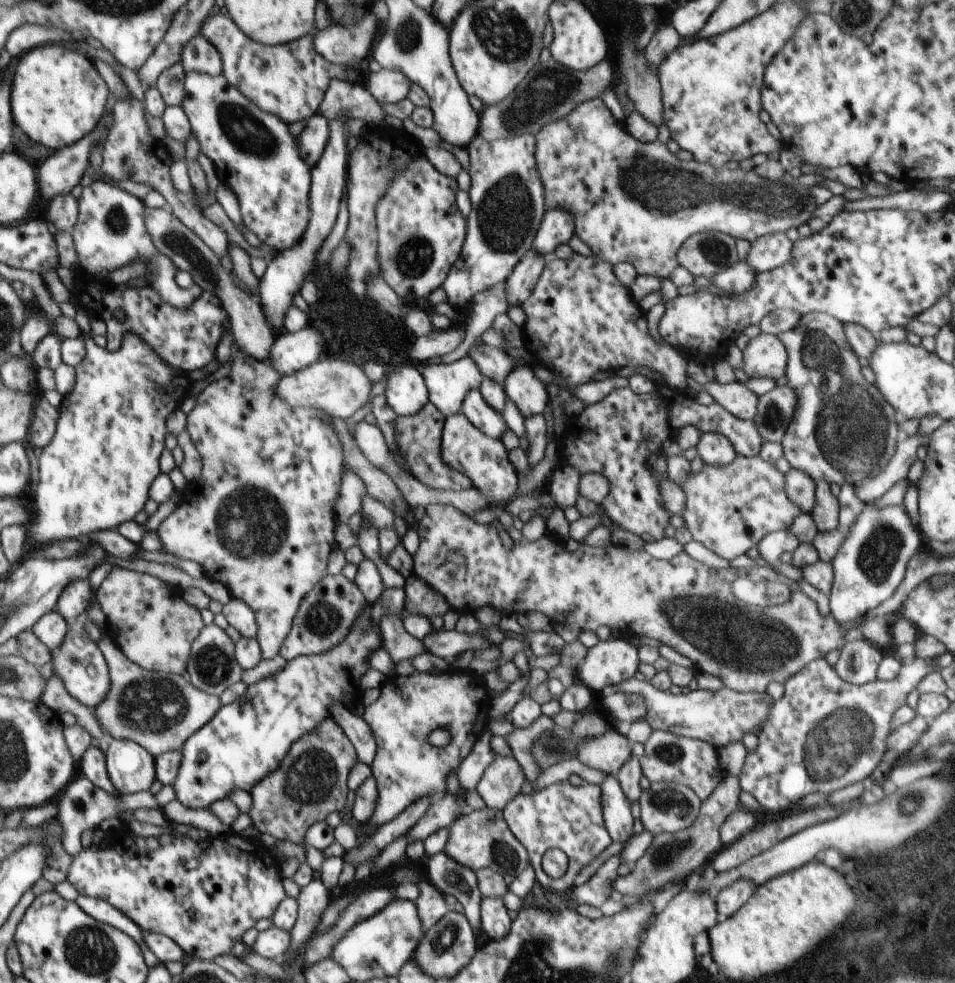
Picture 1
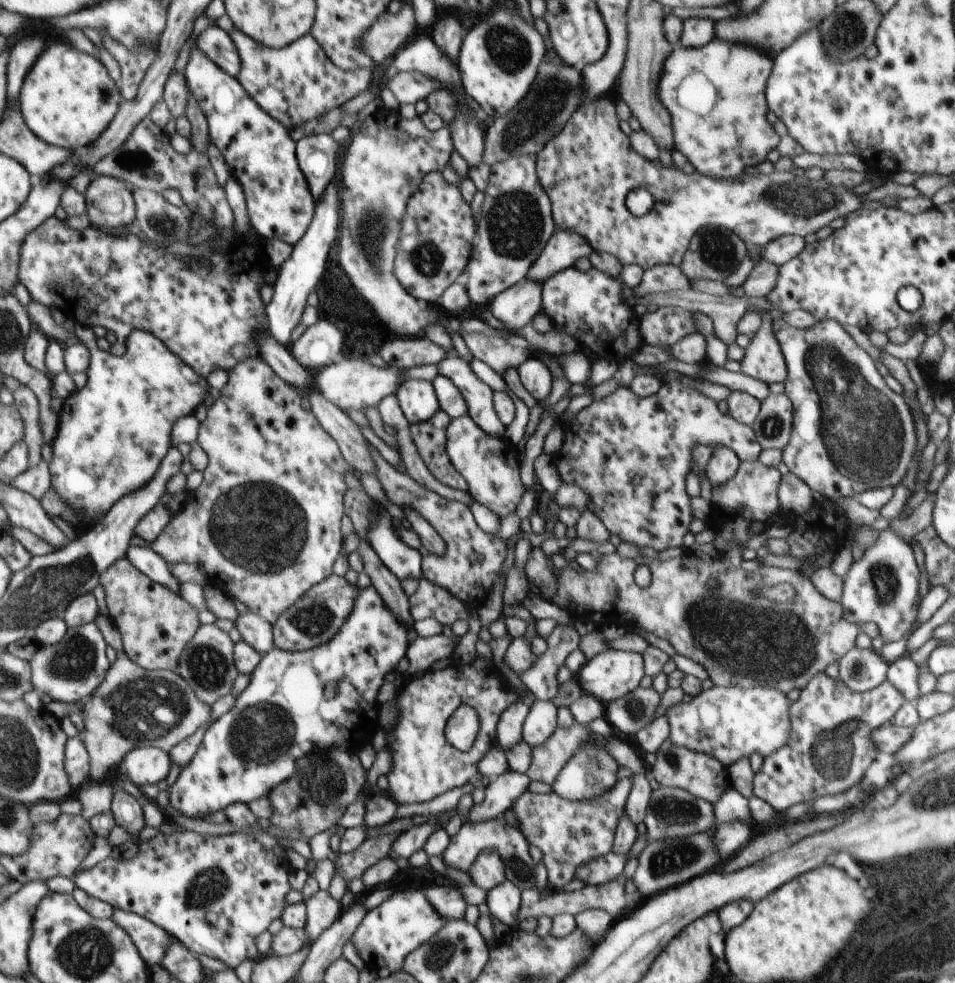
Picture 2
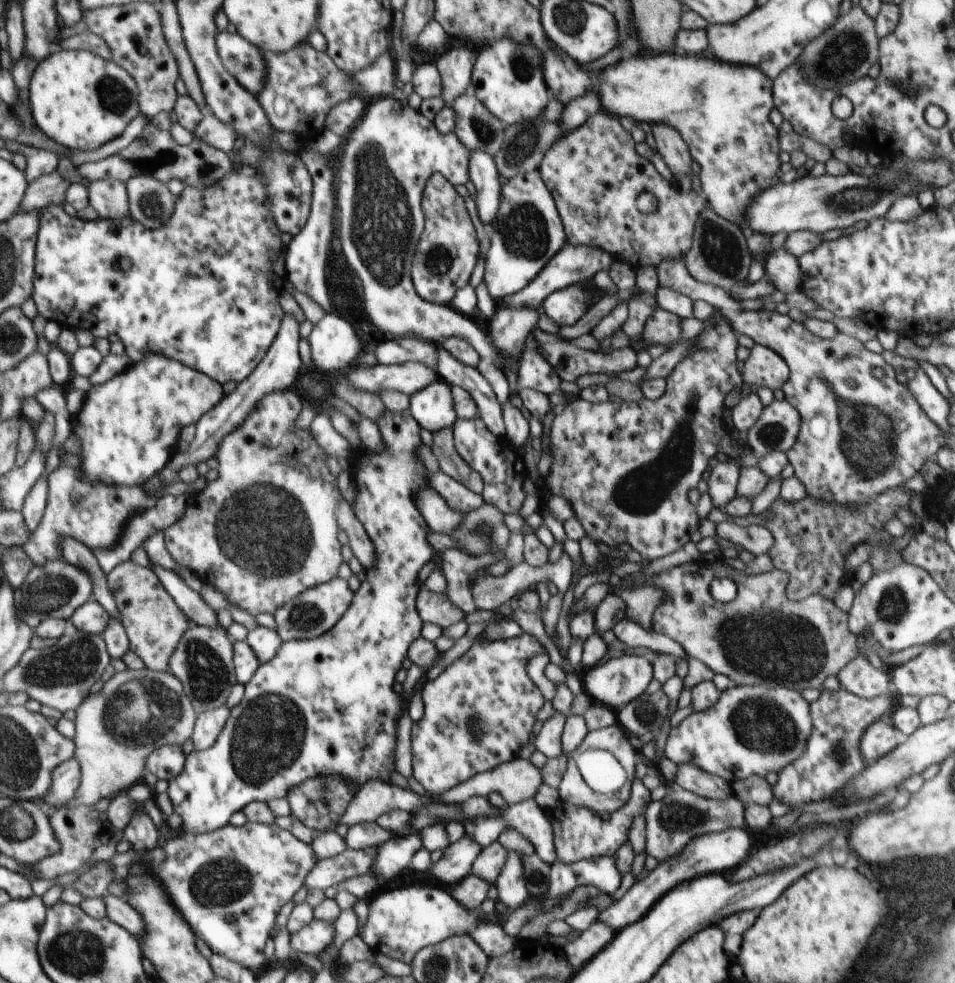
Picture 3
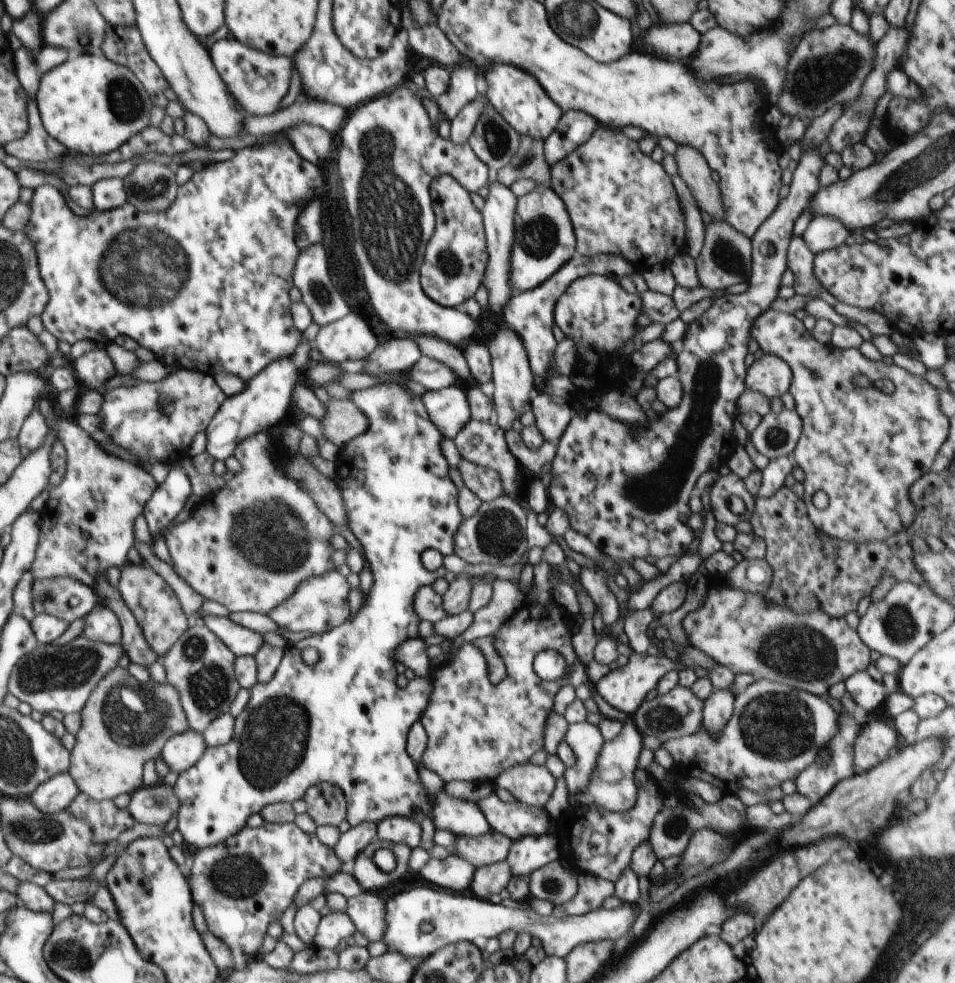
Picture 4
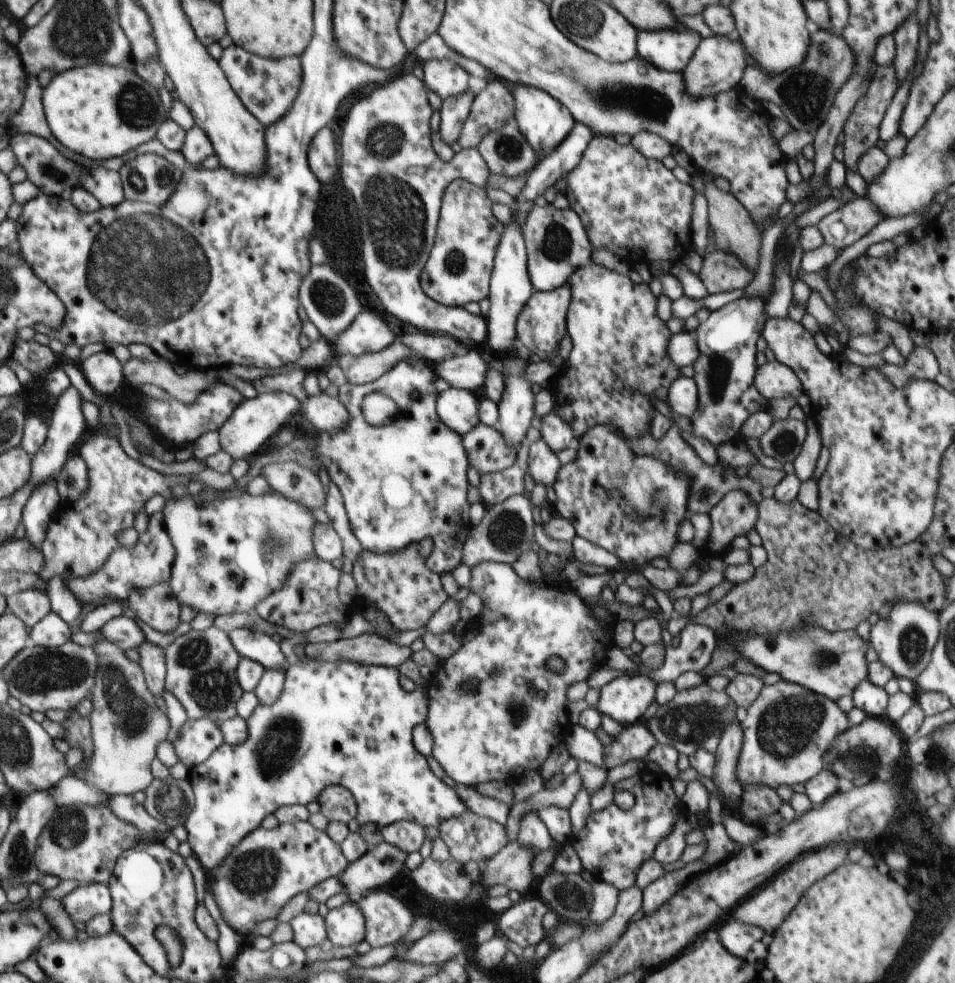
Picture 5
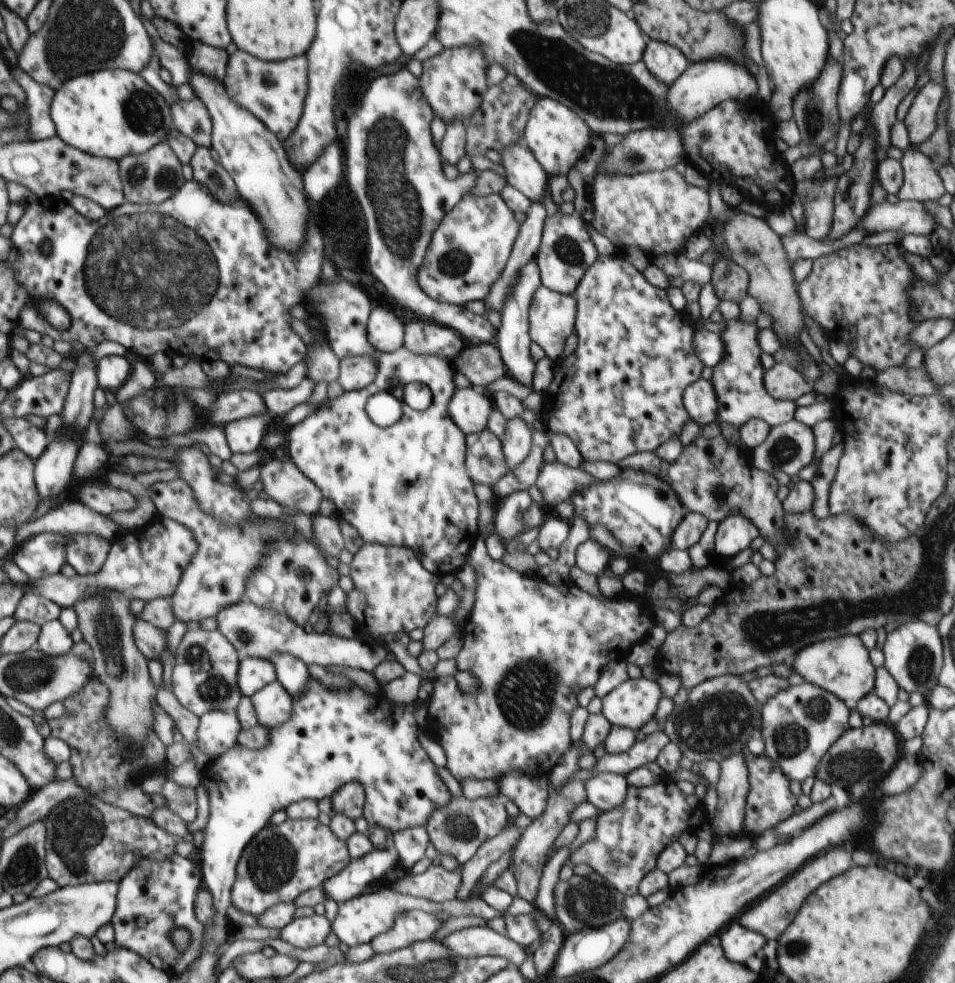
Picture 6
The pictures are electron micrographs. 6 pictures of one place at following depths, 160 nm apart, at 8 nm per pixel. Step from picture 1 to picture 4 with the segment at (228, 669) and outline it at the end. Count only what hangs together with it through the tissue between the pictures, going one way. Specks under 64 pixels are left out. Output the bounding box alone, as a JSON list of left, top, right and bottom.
[161,622,240,733]

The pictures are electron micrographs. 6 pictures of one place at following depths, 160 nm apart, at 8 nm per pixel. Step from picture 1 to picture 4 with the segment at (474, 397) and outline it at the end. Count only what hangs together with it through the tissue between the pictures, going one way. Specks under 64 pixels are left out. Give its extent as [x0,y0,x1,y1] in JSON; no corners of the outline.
[413,335,479,387]

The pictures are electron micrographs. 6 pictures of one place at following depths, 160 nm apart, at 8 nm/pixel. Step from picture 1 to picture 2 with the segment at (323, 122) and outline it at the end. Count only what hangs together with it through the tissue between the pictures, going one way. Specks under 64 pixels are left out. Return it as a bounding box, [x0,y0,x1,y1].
[296,133,338,203]

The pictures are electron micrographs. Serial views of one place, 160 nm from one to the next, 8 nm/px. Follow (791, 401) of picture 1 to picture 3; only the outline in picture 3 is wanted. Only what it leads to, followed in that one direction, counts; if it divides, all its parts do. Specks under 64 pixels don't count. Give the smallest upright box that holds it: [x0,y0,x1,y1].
[747,400,801,459]

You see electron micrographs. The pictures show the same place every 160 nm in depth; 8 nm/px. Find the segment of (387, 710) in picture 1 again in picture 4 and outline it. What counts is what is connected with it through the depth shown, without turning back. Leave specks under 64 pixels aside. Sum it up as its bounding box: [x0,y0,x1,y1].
[419,600,577,784]

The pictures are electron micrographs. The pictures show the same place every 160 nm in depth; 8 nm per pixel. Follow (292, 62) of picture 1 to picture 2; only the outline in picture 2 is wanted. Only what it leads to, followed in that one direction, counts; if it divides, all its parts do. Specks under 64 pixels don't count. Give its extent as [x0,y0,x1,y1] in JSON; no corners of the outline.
[229,28,372,132]

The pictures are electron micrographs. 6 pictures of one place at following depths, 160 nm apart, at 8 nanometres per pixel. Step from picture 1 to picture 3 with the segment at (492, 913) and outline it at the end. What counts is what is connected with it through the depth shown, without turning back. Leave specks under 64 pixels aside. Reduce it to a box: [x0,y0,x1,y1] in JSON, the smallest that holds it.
[494,850,530,909]

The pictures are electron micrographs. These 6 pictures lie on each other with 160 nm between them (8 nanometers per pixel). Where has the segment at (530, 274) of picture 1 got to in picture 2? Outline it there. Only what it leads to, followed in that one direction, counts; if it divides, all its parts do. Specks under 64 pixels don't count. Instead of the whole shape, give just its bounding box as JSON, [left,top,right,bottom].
[487,278,541,330]

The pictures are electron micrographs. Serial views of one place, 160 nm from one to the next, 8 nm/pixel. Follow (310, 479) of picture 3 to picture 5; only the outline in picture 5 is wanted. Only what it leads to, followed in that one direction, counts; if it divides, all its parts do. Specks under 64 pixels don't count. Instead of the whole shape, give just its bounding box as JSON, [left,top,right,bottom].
[162,490,316,616]

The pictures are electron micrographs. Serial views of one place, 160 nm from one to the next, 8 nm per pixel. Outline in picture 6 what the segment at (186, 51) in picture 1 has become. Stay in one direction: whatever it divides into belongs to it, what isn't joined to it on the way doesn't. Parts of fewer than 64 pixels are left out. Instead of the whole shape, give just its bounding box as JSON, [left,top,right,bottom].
[223,49,308,142]

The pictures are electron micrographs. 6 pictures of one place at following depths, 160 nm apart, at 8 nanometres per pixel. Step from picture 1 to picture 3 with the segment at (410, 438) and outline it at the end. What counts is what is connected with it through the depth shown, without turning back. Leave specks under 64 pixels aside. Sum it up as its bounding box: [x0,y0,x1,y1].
[433,428,485,494]

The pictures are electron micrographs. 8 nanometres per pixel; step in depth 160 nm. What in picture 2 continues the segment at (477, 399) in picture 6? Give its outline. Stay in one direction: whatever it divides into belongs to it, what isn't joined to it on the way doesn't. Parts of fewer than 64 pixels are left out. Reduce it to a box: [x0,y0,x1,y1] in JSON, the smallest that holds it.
[394,380,441,425]

